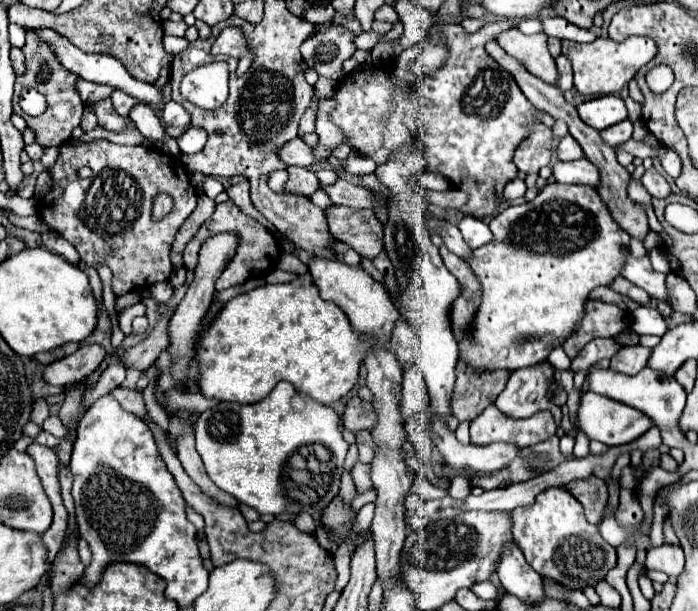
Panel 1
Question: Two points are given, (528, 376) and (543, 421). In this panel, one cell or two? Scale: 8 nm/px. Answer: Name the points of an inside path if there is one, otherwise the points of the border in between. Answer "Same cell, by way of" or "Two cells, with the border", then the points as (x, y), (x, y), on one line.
Two cells, with the border (494, 405), (503, 415), (506, 415), (506, 418), (516, 420), (528, 419), (541, 411), (548, 410), (551, 412), (559, 429)

